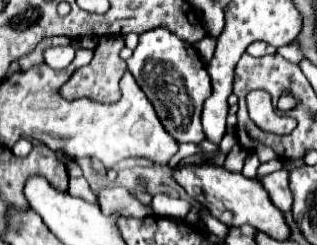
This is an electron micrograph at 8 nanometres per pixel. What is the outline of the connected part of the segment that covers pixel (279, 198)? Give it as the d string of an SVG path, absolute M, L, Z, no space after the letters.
M279 169L275 173L269 173L269 175L263 175L259 177L261 185L265 187L265 191L269 193L273 205L279 209L279 211L289 211L291 205L293 205L293 195L291 195L291 189L289 189L289 175L287 175L287 169Z

